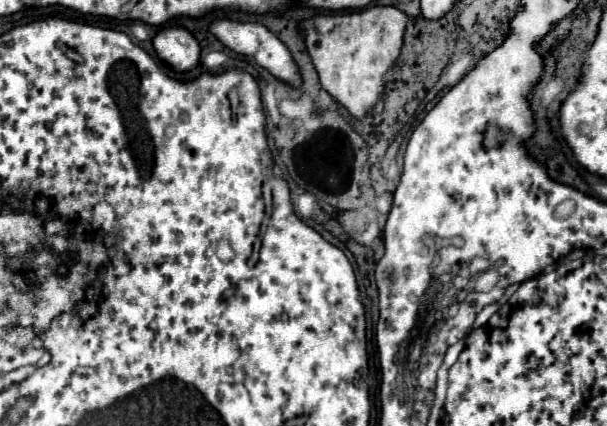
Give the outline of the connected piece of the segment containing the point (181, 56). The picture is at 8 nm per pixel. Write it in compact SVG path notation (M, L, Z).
M166 27L152 39L158 57L170 63L176 71L188 71L198 65L200 45L184 27Z

